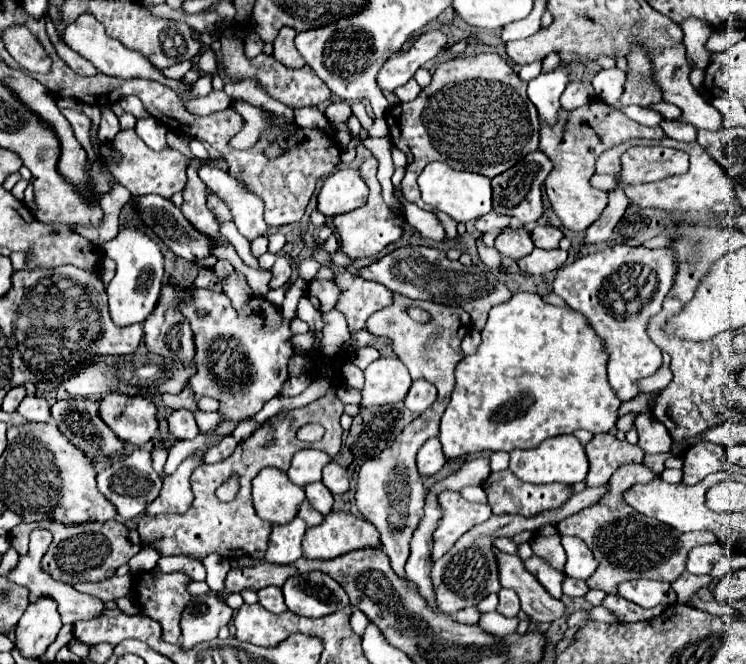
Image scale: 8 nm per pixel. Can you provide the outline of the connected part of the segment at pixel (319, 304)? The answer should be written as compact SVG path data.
M313 280L309 286L309 300L319 312L329 312L339 296L339 288L331 280Z

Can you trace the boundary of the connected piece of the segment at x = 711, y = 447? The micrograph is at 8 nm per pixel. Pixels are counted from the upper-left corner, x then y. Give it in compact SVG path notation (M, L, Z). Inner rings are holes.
M703 442L691 446L683 454L683 484L691 486L701 482L707 474L725 468L725 448L719 444Z

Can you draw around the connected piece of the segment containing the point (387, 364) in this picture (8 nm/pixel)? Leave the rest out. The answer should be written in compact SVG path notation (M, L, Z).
M379 358L365 370L363 406L403 402L409 386L411 376L399 358Z

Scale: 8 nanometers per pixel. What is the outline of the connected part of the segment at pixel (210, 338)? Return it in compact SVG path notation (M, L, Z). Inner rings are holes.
M191 286L193 300L179 304L179 310L191 322L197 346L197 374L191 378L191 388L197 396L213 396L221 402L219 412L227 420L243 420L257 414L265 402L279 396L287 380L287 360L293 354L287 342L293 334L289 324L279 316L279 310L259 298L247 302L243 310L235 310L225 294L215 294ZM199 312L207 312L199 316Z

